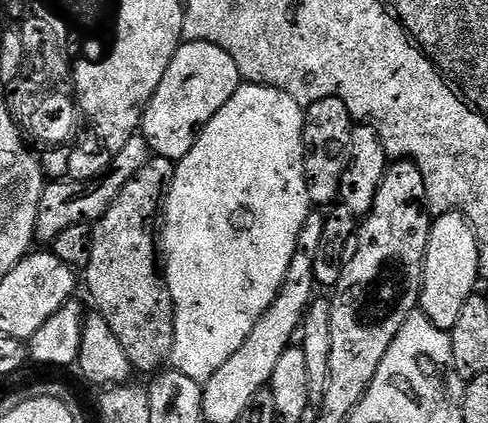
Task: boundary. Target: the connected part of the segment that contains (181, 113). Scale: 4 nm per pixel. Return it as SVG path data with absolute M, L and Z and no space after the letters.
M184 42L174 52L170 64L166 68L166 76L162 76L162 84L153 92L151 100L144 108L144 116L140 121L139 133L146 140L149 151L157 158L168 158L179 163L194 148L197 138L204 130L204 125L220 111L222 104L234 96L234 92L242 85L238 72L238 64L230 60L230 56L222 48L209 42Z

